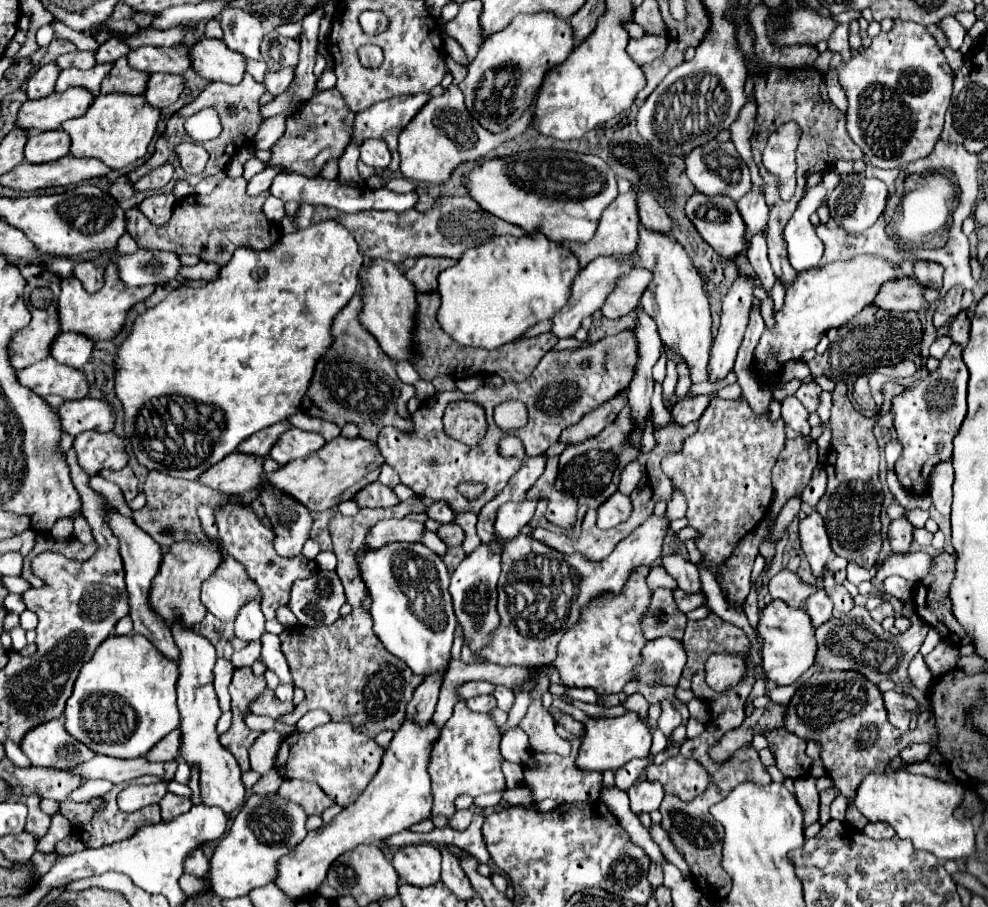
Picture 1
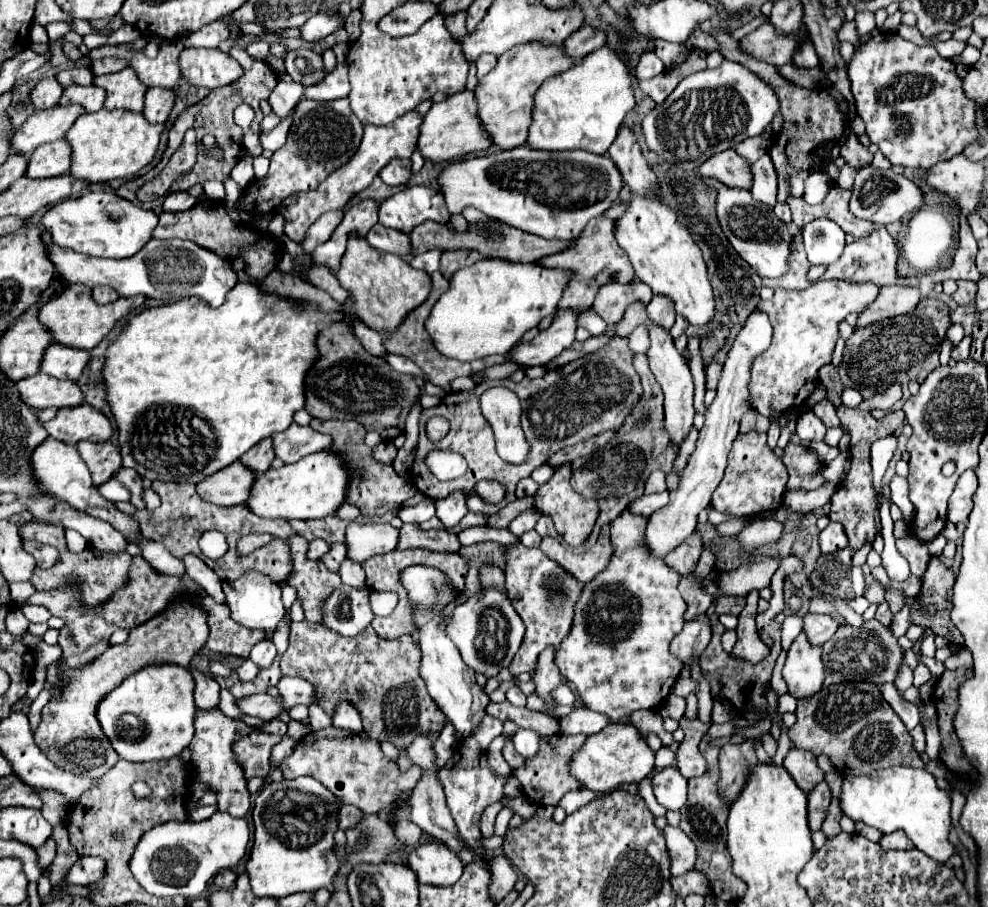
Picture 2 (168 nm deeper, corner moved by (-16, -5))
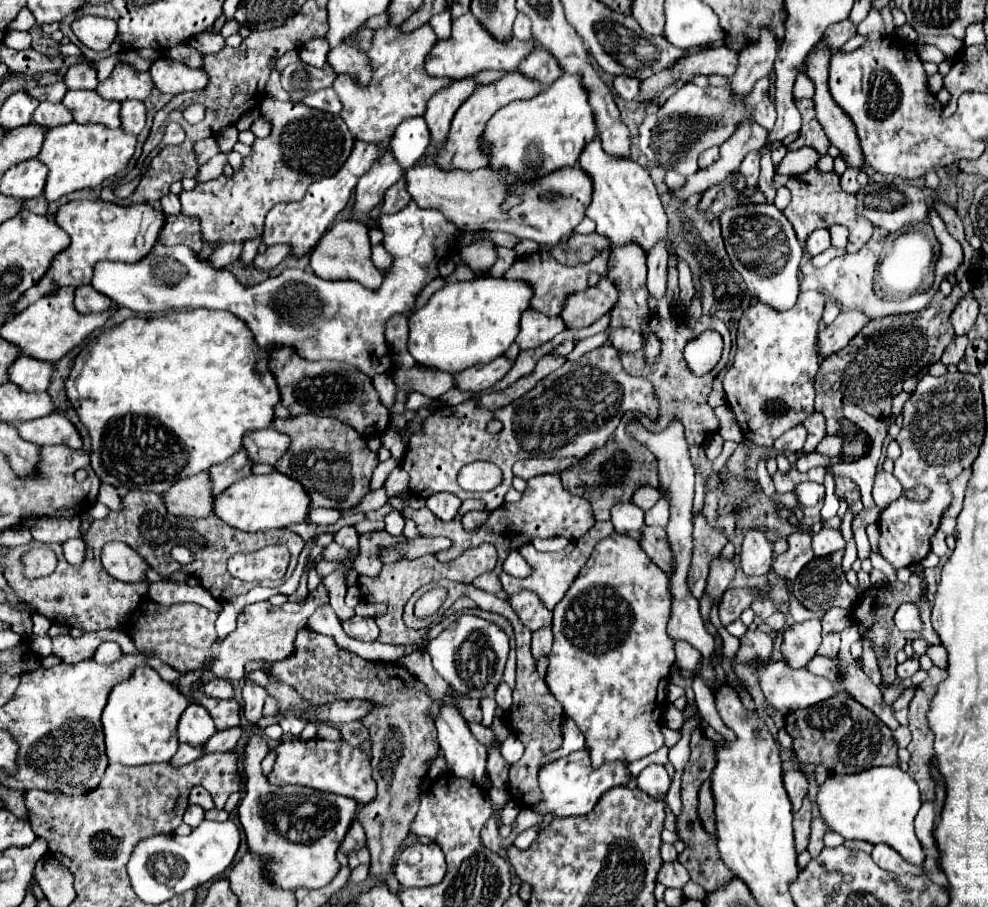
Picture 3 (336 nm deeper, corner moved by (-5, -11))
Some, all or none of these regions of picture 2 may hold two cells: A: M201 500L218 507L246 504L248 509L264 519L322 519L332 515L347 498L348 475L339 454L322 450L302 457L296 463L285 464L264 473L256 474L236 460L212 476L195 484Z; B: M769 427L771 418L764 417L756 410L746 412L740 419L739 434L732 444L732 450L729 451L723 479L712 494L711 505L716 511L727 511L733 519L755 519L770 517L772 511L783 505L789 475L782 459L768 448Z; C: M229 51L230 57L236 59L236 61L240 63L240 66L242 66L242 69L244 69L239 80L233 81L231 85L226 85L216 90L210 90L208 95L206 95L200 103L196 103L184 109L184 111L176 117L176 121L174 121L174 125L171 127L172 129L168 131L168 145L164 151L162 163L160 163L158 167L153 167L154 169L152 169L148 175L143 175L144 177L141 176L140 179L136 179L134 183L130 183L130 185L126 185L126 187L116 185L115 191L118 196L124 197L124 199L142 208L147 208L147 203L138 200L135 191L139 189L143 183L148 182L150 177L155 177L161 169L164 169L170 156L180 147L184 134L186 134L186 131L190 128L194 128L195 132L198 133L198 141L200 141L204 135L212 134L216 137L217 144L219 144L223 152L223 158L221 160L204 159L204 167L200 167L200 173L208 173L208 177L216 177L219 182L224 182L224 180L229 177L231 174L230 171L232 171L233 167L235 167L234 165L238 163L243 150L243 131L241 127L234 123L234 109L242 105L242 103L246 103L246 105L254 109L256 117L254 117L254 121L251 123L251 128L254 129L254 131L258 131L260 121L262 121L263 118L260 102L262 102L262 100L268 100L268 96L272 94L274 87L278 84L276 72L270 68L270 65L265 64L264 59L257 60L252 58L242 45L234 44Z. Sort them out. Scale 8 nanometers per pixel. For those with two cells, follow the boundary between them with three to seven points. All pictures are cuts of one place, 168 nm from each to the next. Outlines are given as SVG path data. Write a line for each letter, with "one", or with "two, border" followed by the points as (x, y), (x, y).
A: two, border (257, 474), (251, 483), (249, 494), (244, 501), (245, 503)
B: two, border (766, 432), (752, 429), (746, 433), (739, 434)
C: one

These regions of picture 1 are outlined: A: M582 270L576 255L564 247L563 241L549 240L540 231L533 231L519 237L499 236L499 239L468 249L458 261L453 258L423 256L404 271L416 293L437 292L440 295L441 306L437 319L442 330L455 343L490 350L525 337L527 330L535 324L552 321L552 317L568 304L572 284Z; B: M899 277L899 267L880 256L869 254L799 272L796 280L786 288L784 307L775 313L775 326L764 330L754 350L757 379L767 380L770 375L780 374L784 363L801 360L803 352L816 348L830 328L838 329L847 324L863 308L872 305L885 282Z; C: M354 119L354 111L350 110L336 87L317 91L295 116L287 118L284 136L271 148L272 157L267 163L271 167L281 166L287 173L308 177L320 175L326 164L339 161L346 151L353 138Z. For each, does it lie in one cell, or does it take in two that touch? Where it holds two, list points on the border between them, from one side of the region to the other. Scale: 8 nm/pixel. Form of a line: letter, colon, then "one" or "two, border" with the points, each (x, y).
A: two, border (457, 263), (448, 266), (437, 277), (437, 291)
B: one
C: one

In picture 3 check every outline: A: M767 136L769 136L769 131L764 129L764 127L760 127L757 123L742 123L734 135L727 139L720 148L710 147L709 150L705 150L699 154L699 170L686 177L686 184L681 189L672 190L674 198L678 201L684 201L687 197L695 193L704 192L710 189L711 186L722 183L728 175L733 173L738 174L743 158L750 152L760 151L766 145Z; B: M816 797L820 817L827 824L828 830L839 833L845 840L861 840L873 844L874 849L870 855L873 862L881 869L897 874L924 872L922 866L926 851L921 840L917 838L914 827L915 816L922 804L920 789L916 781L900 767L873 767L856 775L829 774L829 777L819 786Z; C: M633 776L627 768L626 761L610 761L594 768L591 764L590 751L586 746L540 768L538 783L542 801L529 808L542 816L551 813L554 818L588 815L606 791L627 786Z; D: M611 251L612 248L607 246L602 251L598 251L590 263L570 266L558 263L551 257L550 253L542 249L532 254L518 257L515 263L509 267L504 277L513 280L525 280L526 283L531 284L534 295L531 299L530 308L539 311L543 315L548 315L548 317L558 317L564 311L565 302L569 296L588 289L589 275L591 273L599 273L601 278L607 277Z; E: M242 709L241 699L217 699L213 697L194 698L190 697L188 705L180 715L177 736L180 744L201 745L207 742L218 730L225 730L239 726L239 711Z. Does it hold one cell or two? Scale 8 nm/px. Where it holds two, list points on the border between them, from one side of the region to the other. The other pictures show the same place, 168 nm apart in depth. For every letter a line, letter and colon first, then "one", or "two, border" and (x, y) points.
A: two, border (720, 148), (717, 160), (699, 170)
B: two, border (874, 845), (879, 842), (885, 842), (906, 860), (921, 867)
C: one
D: one
E: two, border (190, 702), (199, 702), (208, 711), (217, 730)

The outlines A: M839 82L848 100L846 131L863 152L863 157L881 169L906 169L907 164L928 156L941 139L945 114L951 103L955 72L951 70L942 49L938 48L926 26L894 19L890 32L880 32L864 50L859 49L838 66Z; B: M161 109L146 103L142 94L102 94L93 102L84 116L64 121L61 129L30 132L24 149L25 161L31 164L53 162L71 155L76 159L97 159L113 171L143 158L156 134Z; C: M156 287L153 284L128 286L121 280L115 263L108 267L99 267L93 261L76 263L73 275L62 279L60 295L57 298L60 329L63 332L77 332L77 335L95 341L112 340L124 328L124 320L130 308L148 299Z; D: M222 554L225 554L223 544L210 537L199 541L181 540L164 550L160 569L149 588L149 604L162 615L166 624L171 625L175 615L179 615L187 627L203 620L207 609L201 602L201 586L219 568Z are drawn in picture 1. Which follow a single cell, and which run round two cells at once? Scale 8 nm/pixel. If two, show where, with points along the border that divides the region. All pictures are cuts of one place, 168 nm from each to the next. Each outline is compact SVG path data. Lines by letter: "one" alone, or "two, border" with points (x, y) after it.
A: one
B: two, border (61, 129), (68, 135), (69, 154)
C: two, border (105, 267), (103, 283), (97, 290), (92, 292), (88, 292), (72, 275)
D: one

